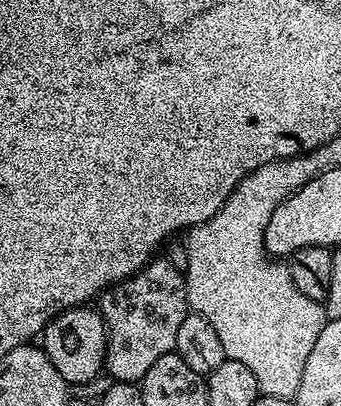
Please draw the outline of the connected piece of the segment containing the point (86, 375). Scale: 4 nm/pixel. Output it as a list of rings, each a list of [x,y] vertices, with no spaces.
[[[94,306],[68,308],[58,313],[40,333],[40,347],[48,354],[52,366],[60,370],[67,385],[86,384],[103,375],[106,363],[106,324]]]

